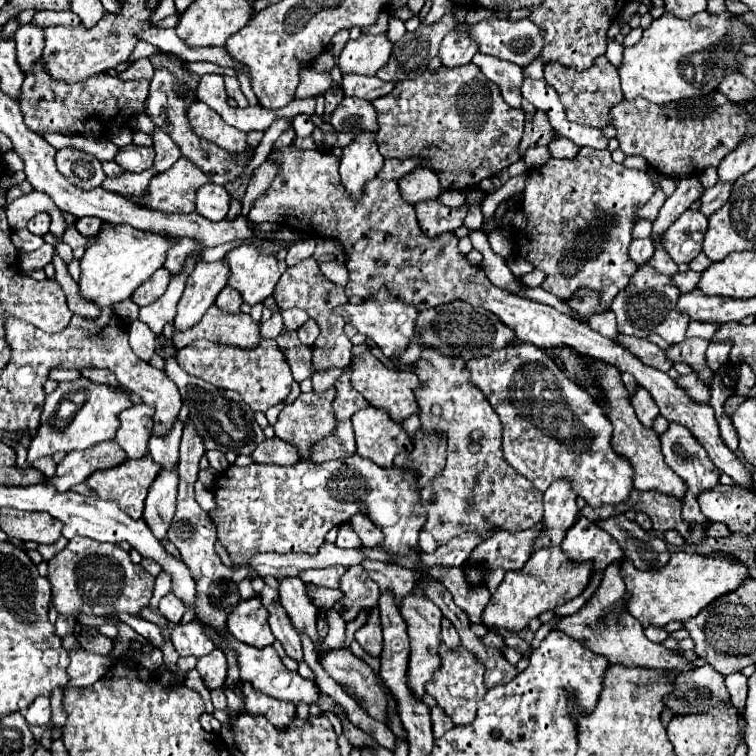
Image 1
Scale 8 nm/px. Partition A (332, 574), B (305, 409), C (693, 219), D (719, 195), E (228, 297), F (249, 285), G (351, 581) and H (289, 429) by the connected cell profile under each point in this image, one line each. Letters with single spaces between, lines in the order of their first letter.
A
B H
C
D
E
F
G

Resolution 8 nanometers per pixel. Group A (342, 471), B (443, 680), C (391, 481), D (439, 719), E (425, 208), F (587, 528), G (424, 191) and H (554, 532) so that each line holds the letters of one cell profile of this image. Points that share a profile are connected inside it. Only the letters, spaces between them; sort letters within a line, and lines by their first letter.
A C
B
D
E
F
G
H

